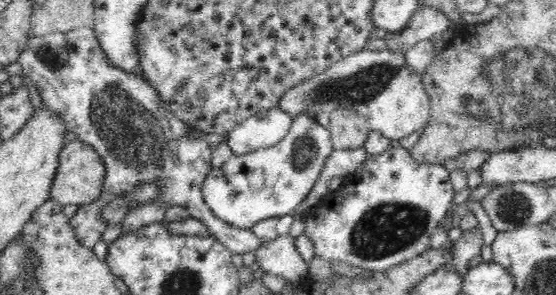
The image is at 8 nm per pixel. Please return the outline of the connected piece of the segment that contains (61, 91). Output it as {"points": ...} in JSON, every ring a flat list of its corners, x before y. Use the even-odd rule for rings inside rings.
{"points":[[82,27,65,33,54,31,44,36,29,36,29,40,20,48,20,57,17,62,23,67,24,74,35,83,43,104,51,108,52,112,61,114,67,124,67,130,74,132,77,138,93,146,106,163,104,192,94,202,79,206,76,214,68,222,82,246,92,249,106,230,106,223,98,215,106,202,110,202,116,196,126,195,137,185,152,183,152,180,156,180,156,178,164,189,160,200,156,201,164,202,168,206,186,207,190,216,203,222,208,227,210,234,224,244,232,254,243,255,246,252,254,252,260,246,262,242,252,229,238,228,224,222,212,212,203,197,202,188,204,188,206,177,213,167,211,158,214,149,225,140,225,137,208,133,207,135,198,135,194,139,194,137,186,135,189,131,193,131,193,128,189,128,183,120,176,118,176,115,171,112,167,104,164,104,162,97,152,84,149,84,144,78,126,73,110,63,100,47,95,29]]}

